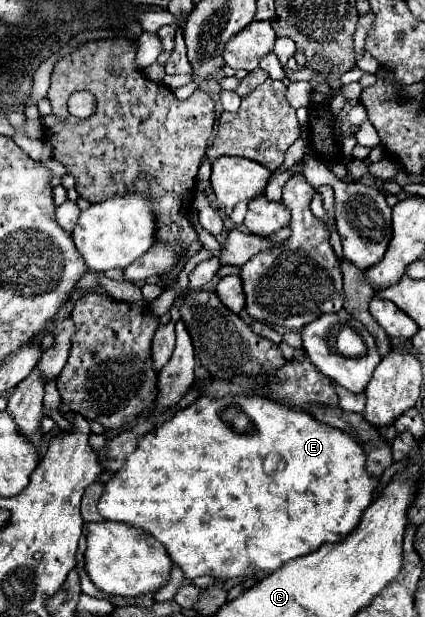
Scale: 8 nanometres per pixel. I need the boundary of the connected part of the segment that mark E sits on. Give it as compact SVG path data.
M203 395L189 407L175 411L171 419L167 419L165 423L161 423L159 427L155 427L153 431L149 431L139 439L137 449L127 457L119 473L115 473L103 485L103 495L99 499L97 509L101 517L107 521L121 521L151 533L159 543L165 545L171 561L177 567L181 567L187 579L195 579L199 575L209 575L215 579L235 579L235 577L253 577L259 571L273 573L287 561L317 551L319 545L323 543L339 543L341 539L345 539L359 525L359 519L363 511L369 507L377 483L379 479L369 477L365 471L365 455L359 443L353 437L347 437L347 433L319 423L309 413L291 407L281 407L281 403L275 403L259 395L225 395L217 399Z

